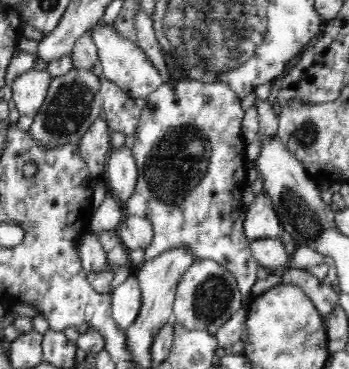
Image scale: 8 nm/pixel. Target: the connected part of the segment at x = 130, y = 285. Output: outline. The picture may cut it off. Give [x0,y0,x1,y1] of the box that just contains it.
[111,271,141,330]

